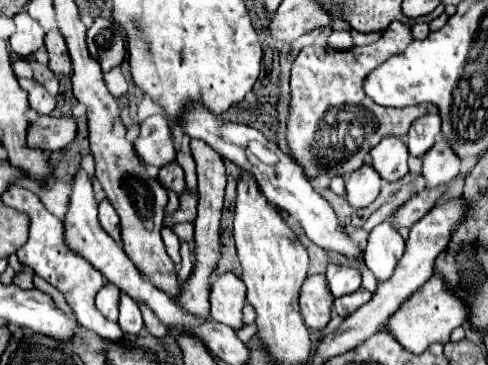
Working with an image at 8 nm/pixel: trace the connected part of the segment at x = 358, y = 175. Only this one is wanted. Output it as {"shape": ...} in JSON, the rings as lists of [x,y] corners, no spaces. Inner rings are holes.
{"shape":[[[363,163],[357,171],[353,171],[347,177],[345,187],[347,187],[347,201],[353,207],[361,209],[361,207],[371,205],[377,199],[379,189],[381,189],[381,177],[379,173],[375,173],[371,165]]]}

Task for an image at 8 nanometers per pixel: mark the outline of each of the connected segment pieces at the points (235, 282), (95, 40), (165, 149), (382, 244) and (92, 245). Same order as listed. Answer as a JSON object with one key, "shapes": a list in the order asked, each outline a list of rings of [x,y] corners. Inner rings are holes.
{"shapes":[[[[223,273],[211,285],[211,317],[231,329],[243,327],[245,285],[233,273]]],[[[97,17],[93,25],[87,29],[87,47],[89,53],[99,59],[99,65],[103,71],[109,71],[117,65],[121,65],[125,57],[123,49],[123,35],[115,25],[107,19]]],[[[153,115],[141,123],[141,133],[135,141],[135,151],[147,165],[163,167],[175,161],[175,143],[171,137],[171,125],[163,115]]],[[[383,221],[369,235],[365,247],[365,265],[373,271],[377,281],[387,281],[395,271],[395,265],[399,263],[403,251],[405,251],[403,237],[389,221]]],[[[79,169],[77,175],[75,175],[75,179],[73,179],[69,213],[65,217],[65,237],[67,237],[67,245],[73,251],[77,251],[81,257],[85,257],[97,271],[101,271],[107,277],[109,283],[117,285],[119,291],[127,293],[135,301],[145,301],[167,327],[175,325],[177,329],[187,329],[187,325],[191,325],[191,321],[187,321],[187,317],[183,317],[183,313],[179,313],[179,305],[175,305],[175,301],[169,299],[149,279],[143,279],[141,273],[139,273],[139,269],[131,263],[131,259],[121,249],[121,245],[115,243],[109,237],[109,233],[99,225],[99,219],[97,219],[97,201],[95,201],[95,195],[93,195],[91,181],[89,181],[89,177],[87,177],[87,173],[83,169]]]]}

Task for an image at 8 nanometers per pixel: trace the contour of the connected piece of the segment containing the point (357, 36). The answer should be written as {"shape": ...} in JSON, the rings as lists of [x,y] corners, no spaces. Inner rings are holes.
{"shape":[[[351,29],[351,35],[353,35],[355,45],[371,45],[381,37],[381,33],[359,33],[355,29]]]}

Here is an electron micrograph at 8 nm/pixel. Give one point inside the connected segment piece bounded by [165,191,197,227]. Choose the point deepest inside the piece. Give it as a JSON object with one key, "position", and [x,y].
{"position":[188,208]}

